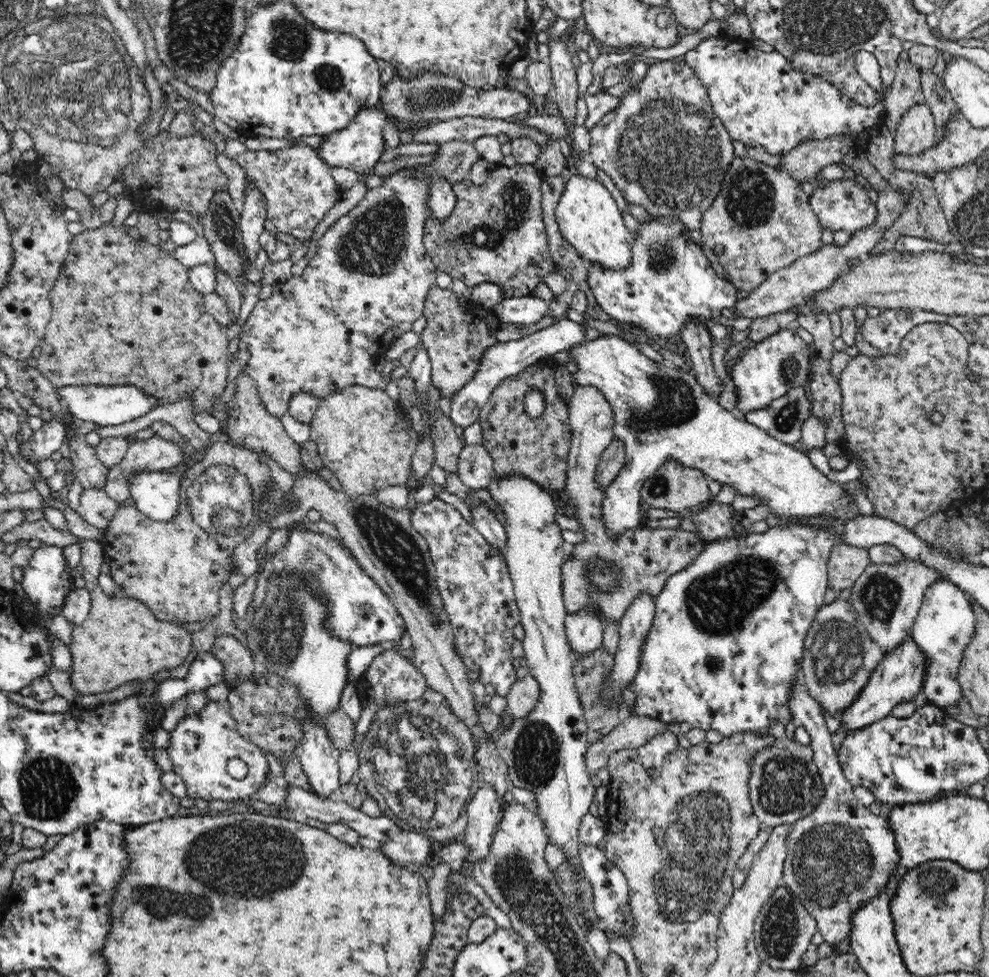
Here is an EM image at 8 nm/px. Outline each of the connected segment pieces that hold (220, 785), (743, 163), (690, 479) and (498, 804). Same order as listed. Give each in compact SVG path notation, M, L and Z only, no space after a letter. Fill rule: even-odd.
M209 701L199 715L183 718L169 734L171 740L166 750L173 771L182 777L190 798L204 798L207 801L243 799L246 802L256 795L260 786L268 783L266 774L270 770L264 751L238 733L237 722L225 702ZM231 758L240 758L247 764L248 772L244 778L235 779L226 771L226 764Z
M734 156L726 170L720 193L702 216L697 235L706 246L714 250L734 286L749 293L774 272L791 266L798 258L816 253L822 246L823 230L822 224L811 210L809 196L800 187L800 183L786 171L758 162L749 156Z
M668 460L644 482L641 498L652 508L678 512L684 508L698 508L711 499L711 493L708 480L700 470Z
M485 783L481 784L480 789L467 803L467 827L461 841L470 846L467 858L469 864L486 858L486 854L490 852L504 805L493 787Z

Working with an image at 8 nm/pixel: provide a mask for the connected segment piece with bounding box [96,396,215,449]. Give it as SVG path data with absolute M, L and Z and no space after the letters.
M182 398L172 404L156 406L148 414L139 416L136 420L118 424L118 426L101 426L96 430L98 438L123 437L127 438L149 427L155 421L165 421L174 426L184 440L188 440L192 448L207 448L215 438L205 432L193 419L193 402L191 398Z

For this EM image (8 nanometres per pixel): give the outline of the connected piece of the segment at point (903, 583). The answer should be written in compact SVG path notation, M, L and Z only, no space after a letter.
M903 556L900 562L894 564L870 564L856 579L849 601L858 611L858 616L882 652L890 652L900 646L908 636L911 636L914 621L928 587L941 576L937 570L932 570L923 562L914 562Z

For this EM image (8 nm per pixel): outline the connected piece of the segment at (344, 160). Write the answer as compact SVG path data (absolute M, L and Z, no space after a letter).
M379 105L374 108L360 109L346 128L324 136L324 141L319 145L318 156L328 166L349 168L360 175L370 172L380 161L380 155L386 150L382 130L384 130L388 120L386 111Z

